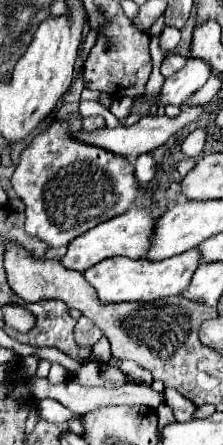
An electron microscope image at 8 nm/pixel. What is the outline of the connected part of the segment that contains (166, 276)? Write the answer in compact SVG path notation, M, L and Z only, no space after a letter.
M189 249L181 255L163 259L163 261L147 261L147 259L129 259L129 257L109 257L99 261L91 269L85 271L85 279L91 287L95 287L101 303L123 303L123 301L157 301L163 297L179 295L193 277L199 267L199 251Z

